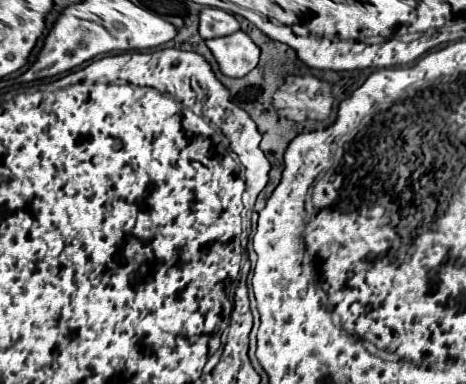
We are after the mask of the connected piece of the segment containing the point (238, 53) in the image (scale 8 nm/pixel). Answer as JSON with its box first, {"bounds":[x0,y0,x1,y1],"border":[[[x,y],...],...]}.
{"bounds":[207,31,259,77],"border":[[[237,31],[227,37],[209,39],[207,47],[219,63],[219,69],[227,77],[243,77],[255,69],[259,61],[259,47],[245,31]]]}

